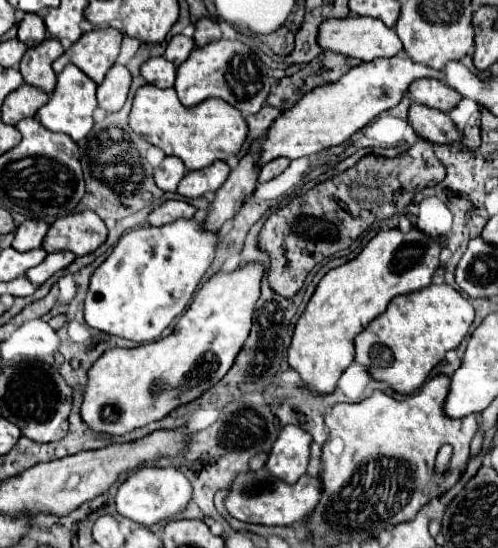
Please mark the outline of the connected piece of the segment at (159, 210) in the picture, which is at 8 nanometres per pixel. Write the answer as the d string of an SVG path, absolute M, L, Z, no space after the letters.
M165 201L159 207L155 207L151 211L151 215L147 217L147 221L155 227L161 227L165 223L173 223L179 217L193 217L195 215L195 207L185 203L185 201Z

